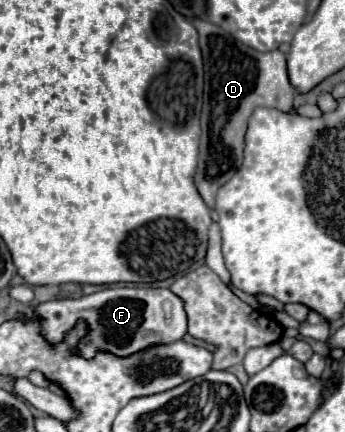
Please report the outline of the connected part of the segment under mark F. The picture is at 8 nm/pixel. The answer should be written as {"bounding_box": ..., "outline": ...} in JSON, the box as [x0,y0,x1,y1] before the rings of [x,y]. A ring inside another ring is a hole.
{"bounding_box":[34,288,186,360],"outline":[[[106,288],[100,292],[94,292],[90,296],[80,298],[64,298],[64,300],[50,300],[42,302],[34,308],[34,320],[40,320],[40,336],[50,344],[56,346],[64,340],[64,336],[78,326],[78,322],[86,322],[88,332],[78,340],[78,344],[72,348],[72,354],[78,354],[86,360],[92,360],[98,352],[110,352],[118,358],[132,356],[136,352],[142,352],[146,348],[158,346],[158,344],[172,344],[182,340],[186,334],[186,314],[182,308],[180,298],[176,298],[168,288]]]}

